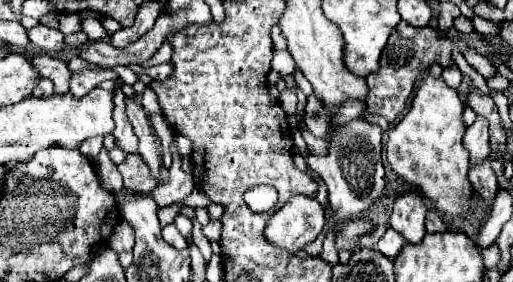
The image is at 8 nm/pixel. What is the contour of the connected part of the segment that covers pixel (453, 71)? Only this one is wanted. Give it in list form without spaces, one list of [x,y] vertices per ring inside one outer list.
[[[451,65],[451,67],[443,69],[441,79],[443,79],[443,81],[449,85],[449,87],[457,89],[457,87],[459,87],[459,83],[461,83],[461,79],[463,79],[463,75],[461,75],[461,71],[459,71],[455,65]]]

